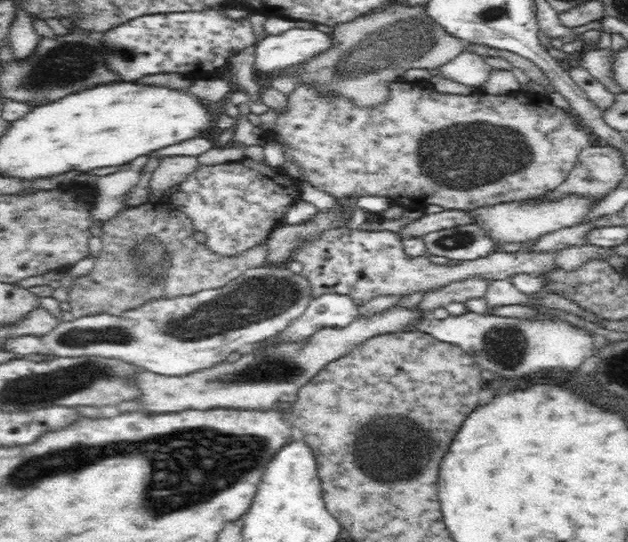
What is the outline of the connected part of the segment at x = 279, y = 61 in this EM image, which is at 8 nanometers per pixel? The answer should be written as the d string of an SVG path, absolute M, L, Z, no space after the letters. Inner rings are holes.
M291 28L281 34L269 35L263 42L255 48L255 66L259 72L276 72L281 73L287 68L299 66L299 64L307 64L315 58L319 58L321 54L327 54L336 48L336 42L329 33L321 32L315 28Z

